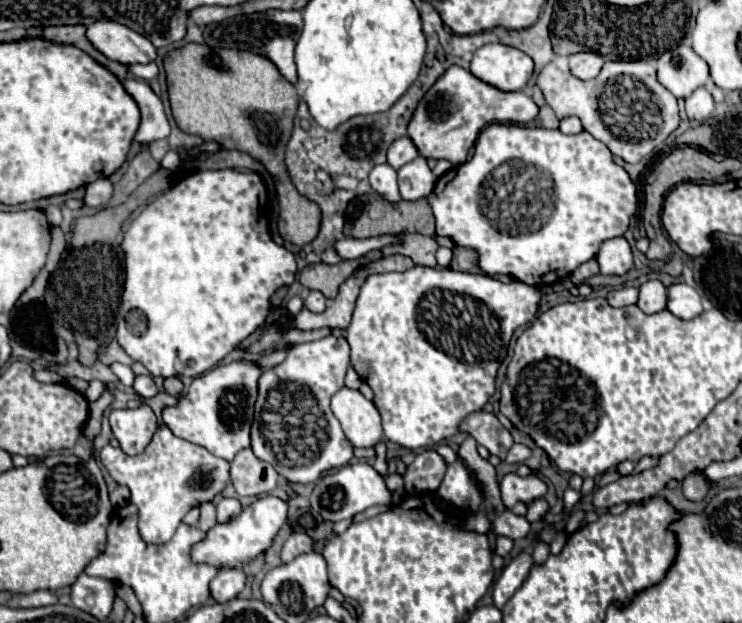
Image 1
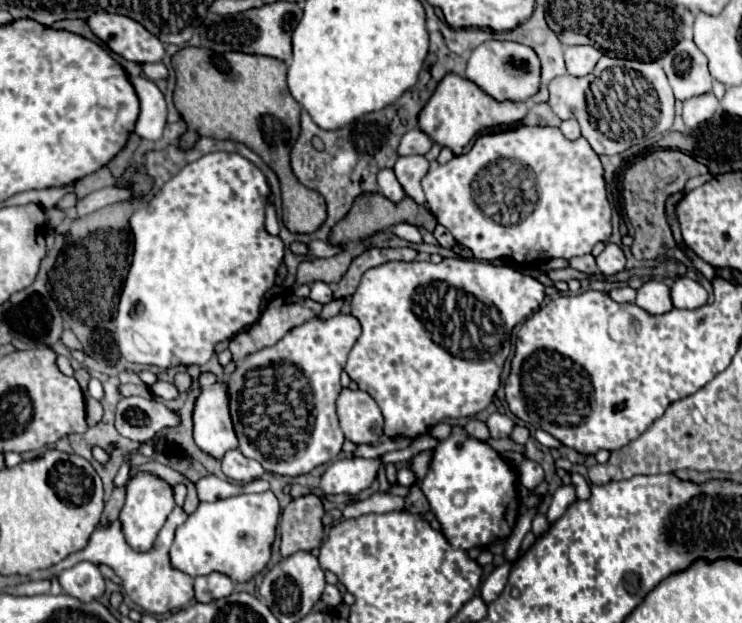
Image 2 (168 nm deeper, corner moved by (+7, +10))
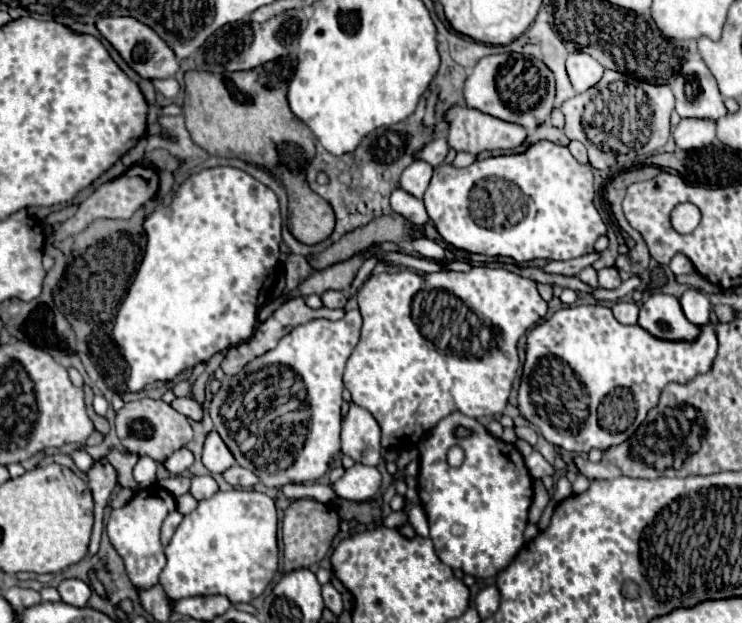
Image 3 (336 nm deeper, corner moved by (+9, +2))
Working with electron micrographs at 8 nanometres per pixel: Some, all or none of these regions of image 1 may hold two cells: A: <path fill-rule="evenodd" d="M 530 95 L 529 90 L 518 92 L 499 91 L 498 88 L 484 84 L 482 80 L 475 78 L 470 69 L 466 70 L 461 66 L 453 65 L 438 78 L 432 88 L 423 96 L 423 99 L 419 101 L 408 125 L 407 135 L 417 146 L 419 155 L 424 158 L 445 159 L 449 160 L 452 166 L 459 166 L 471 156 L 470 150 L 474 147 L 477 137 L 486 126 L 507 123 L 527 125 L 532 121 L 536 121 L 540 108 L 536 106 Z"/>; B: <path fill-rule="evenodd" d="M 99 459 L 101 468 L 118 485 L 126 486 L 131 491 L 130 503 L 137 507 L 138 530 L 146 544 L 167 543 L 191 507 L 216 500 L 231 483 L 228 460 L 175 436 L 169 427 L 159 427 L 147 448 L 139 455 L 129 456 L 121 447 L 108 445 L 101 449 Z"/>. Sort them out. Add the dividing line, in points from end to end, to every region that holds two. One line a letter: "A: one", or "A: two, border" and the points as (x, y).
A: one
B: one

